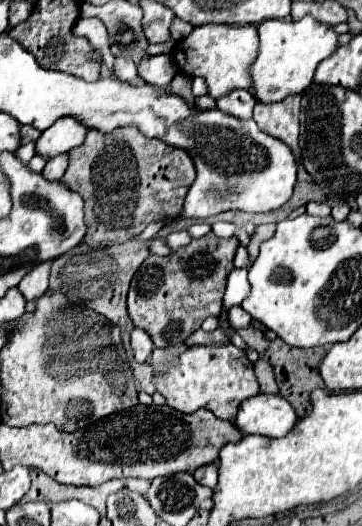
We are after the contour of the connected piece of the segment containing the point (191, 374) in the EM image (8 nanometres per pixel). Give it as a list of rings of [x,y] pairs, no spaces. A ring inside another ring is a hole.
[[[232,343],[188,347],[184,353],[174,357],[164,371],[156,371],[152,375],[152,383],[156,385],[156,391],[166,397],[168,407],[182,413],[194,413],[204,407],[218,419],[226,421],[234,419],[244,399],[260,393],[252,361]]]

